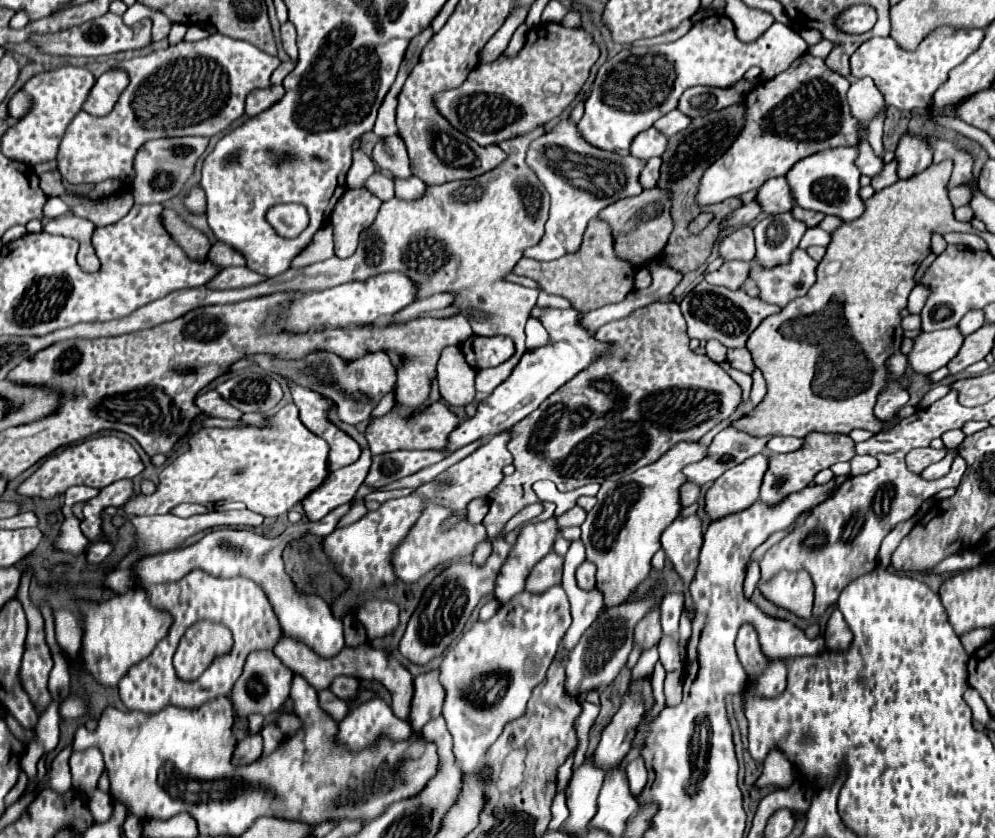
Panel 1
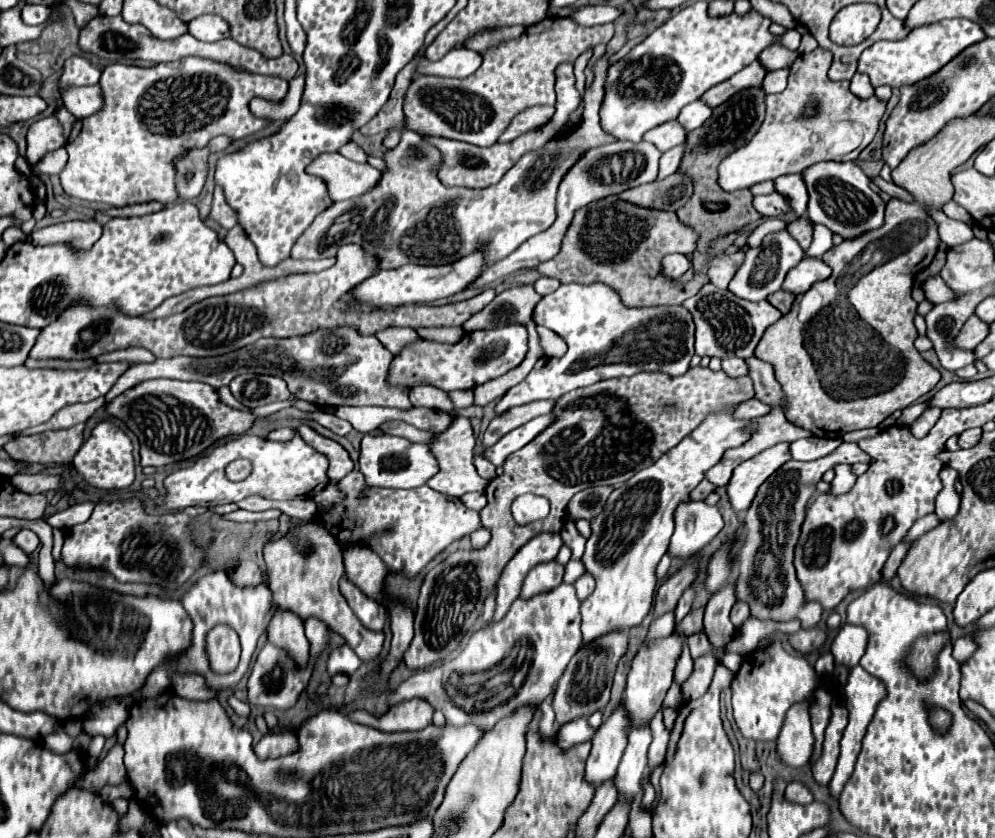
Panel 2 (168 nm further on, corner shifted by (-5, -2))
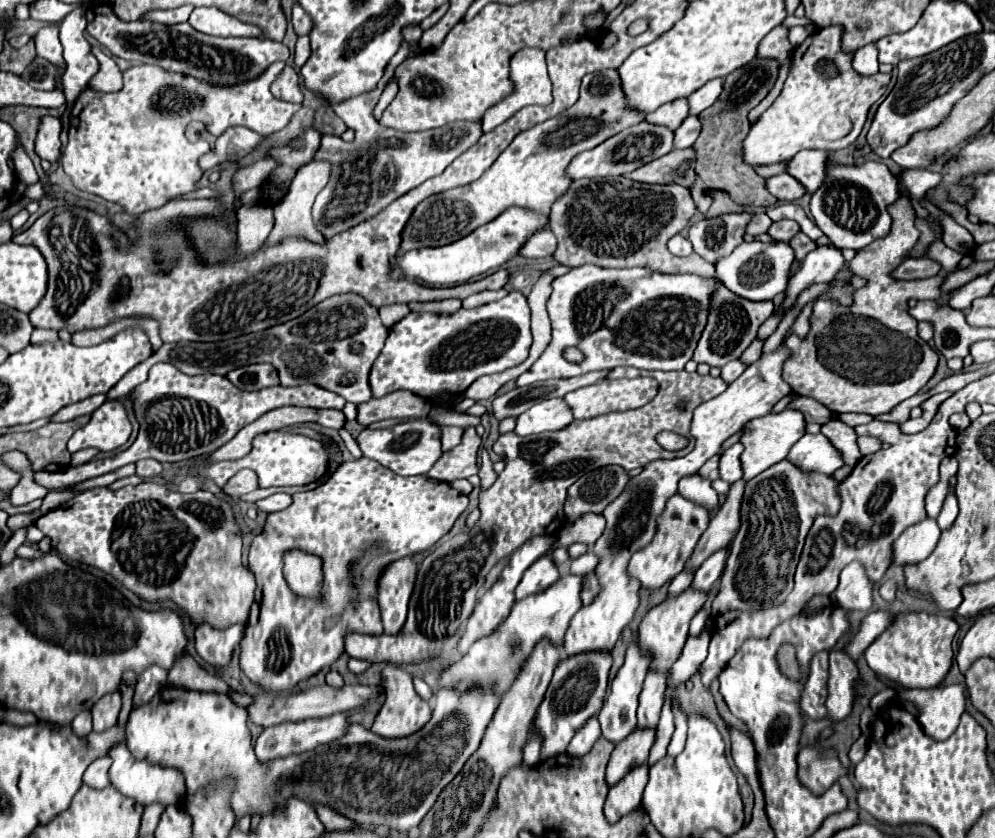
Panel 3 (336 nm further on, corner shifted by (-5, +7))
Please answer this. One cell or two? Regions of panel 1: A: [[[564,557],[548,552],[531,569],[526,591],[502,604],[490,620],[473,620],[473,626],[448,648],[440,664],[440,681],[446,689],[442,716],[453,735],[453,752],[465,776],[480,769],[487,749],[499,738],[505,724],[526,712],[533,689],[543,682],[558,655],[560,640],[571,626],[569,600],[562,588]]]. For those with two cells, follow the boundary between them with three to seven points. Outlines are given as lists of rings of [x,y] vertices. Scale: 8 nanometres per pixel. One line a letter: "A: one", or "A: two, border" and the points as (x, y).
A: two, border (561, 586), (555, 585), (540, 593), (526, 591)

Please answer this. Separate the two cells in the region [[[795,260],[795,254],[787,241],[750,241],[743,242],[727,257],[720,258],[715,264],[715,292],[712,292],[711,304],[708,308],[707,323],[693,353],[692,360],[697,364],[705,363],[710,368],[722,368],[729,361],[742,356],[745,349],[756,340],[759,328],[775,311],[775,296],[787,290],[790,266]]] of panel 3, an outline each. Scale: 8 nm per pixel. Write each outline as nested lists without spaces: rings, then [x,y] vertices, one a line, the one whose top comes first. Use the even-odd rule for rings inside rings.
[[[787,241],[743,242],[727,257],[717,260],[715,278],[737,296],[750,301],[767,301],[787,290],[790,266],[794,260],[795,254]]]
[[[715,278],[715,292],[712,292],[711,304],[708,308],[707,323],[693,353],[692,360],[697,364],[705,363],[710,368],[722,368],[729,361],[742,356],[745,349],[756,340],[759,328],[775,311],[774,302],[750,301],[737,296]]]

